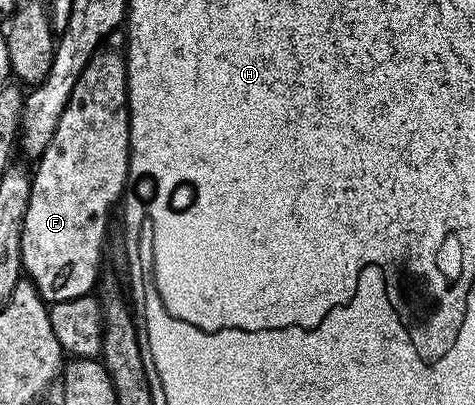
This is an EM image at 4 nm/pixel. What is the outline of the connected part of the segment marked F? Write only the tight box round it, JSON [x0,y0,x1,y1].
[21,46,131,305]

